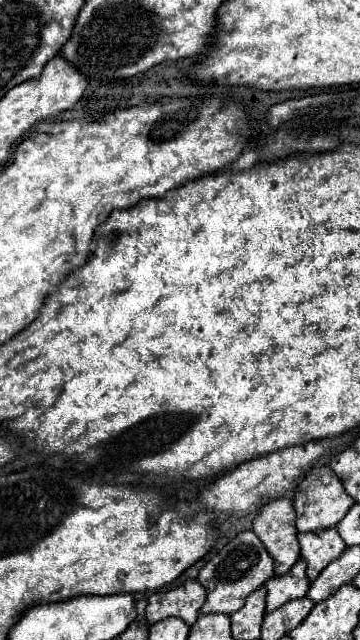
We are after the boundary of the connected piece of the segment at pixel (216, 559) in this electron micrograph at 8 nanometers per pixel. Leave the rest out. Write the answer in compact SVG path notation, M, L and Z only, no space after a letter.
M253 531L239 533L233 541L229 541L217 555L209 559L209 563L199 571L197 581L207 591L207 601L203 605L203 613L225 613L231 615L243 607L247 595L259 589L265 581L275 577L273 557L267 555L267 549L259 541Z

